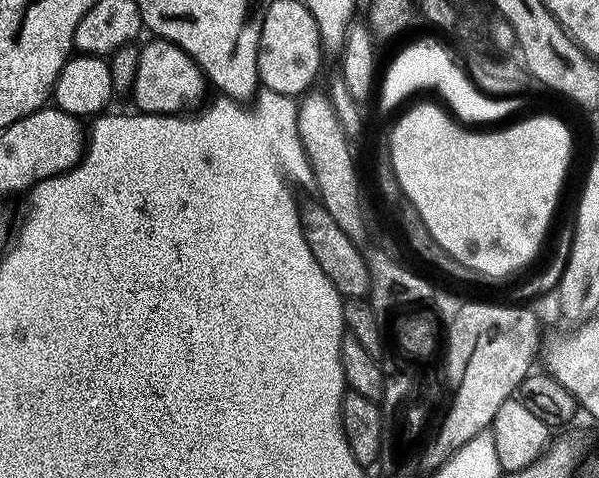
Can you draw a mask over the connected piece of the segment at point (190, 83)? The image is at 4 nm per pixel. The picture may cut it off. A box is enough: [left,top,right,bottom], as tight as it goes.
[131,39,208,114]

